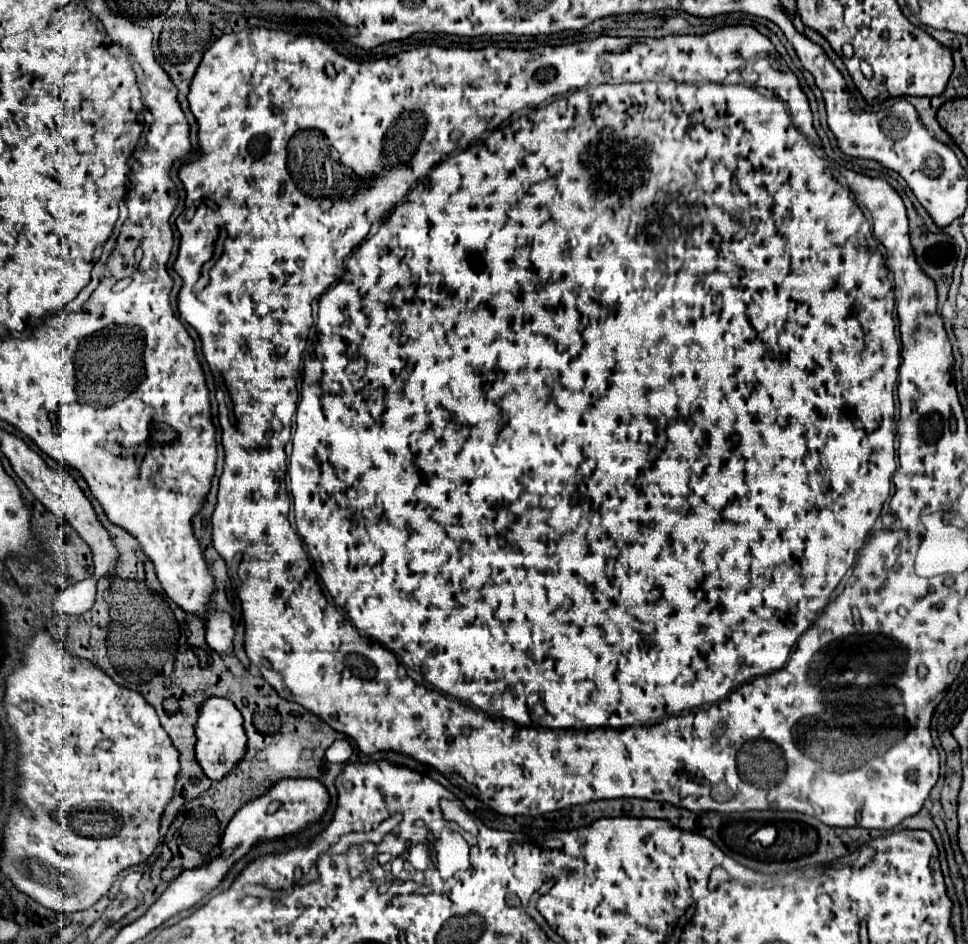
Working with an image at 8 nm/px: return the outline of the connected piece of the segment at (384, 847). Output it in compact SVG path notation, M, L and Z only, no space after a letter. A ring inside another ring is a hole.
M396 833L387 834L381 843L377 844L376 847L363 847L368 857L376 858L379 853L389 852L392 856L402 854L406 849L406 841ZM376 853L377 855L372 855Z

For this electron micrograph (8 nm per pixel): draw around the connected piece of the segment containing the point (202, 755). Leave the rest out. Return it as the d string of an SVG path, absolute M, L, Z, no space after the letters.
M211 697L201 705L195 733L197 733L197 747L195 747L197 761L203 773L213 781L221 781L245 757L247 735L243 731L243 717L237 711L237 707L227 699Z

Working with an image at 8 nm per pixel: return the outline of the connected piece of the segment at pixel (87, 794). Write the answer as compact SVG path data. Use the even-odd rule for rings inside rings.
M37 633L25 649L27 651L25 651L23 663L7 677L7 687L5 687L5 709L9 715L9 725L19 741L21 757L19 757L19 767L17 767L19 769L17 805L11 809L9 821L3 831L1 869L21 893L29 895L43 907L59 911L59 913L75 913L75 911L83 911L83 909L89 909L91 905L95 905L101 897L105 897L109 893L115 877L121 871L145 861L155 851L155 847L159 843L161 815L163 815L167 803L175 795L175 783L177 783L177 773L179 773L179 751L171 743L171 737L167 735L167 731L161 727L155 709L143 699L141 693L117 687L101 669L71 655L59 647L55 643L55 639L47 633ZM25 703L31 707L29 711L25 711ZM37 863L41 863L43 869L47 867L49 873L59 873L59 875L39 875Z

